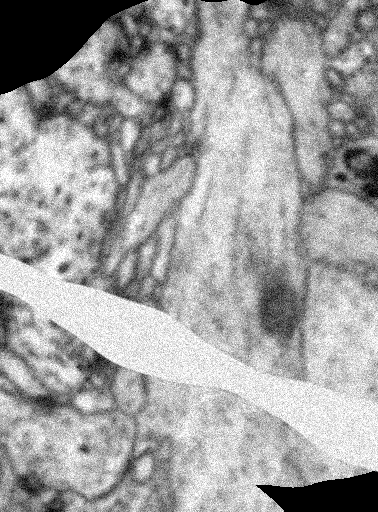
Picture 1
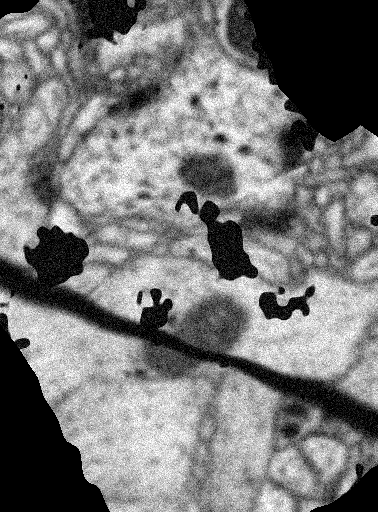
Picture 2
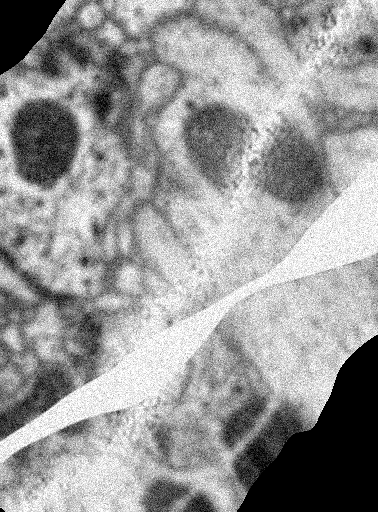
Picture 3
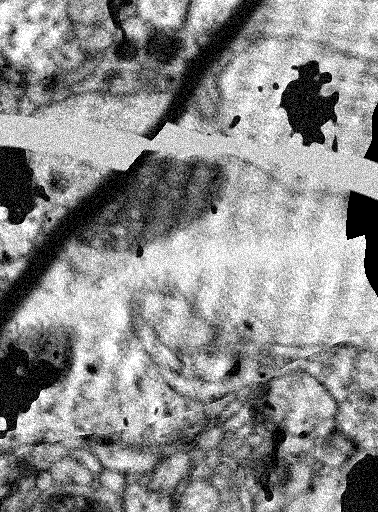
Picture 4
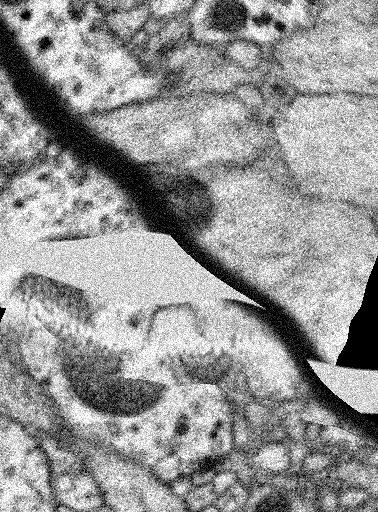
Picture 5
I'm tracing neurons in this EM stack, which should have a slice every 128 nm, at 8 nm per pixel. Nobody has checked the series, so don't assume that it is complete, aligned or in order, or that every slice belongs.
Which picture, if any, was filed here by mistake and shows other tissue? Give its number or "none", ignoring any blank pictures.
none

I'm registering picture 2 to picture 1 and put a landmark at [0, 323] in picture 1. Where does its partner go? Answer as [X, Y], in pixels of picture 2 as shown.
[117, 103]

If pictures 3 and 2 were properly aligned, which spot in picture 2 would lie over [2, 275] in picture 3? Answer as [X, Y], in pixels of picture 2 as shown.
[107, 98]

